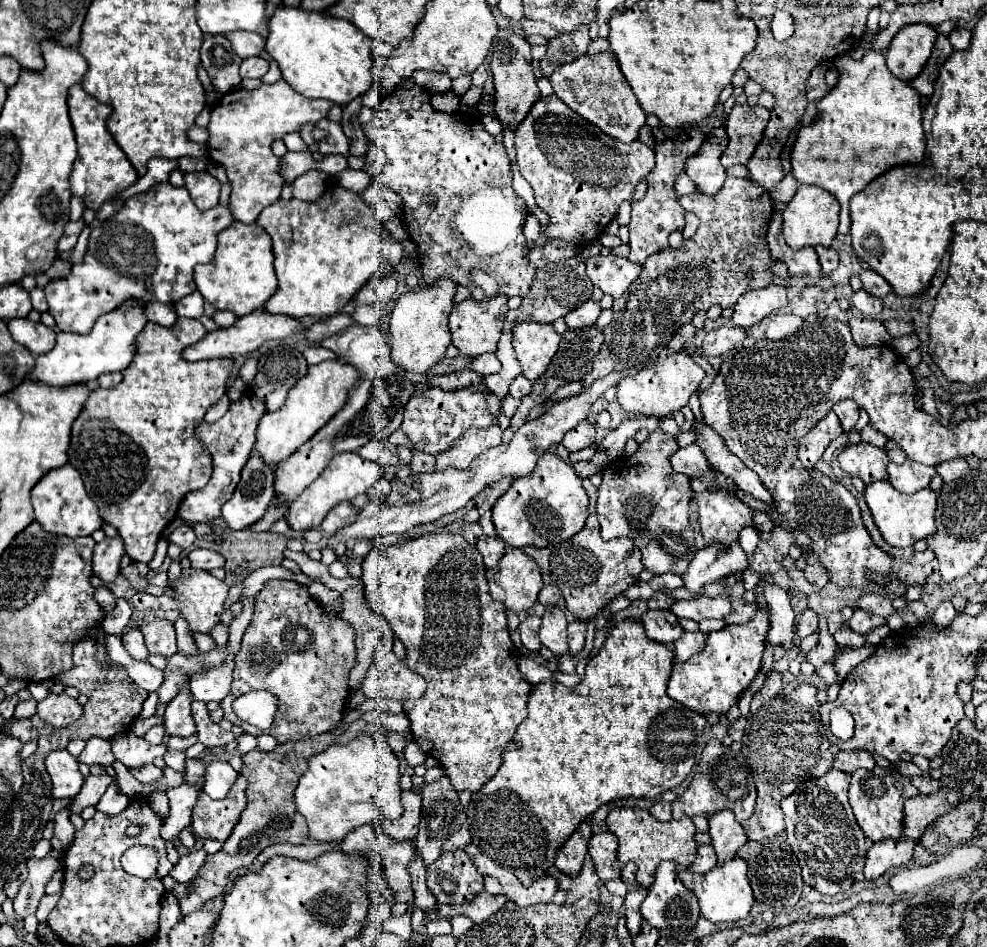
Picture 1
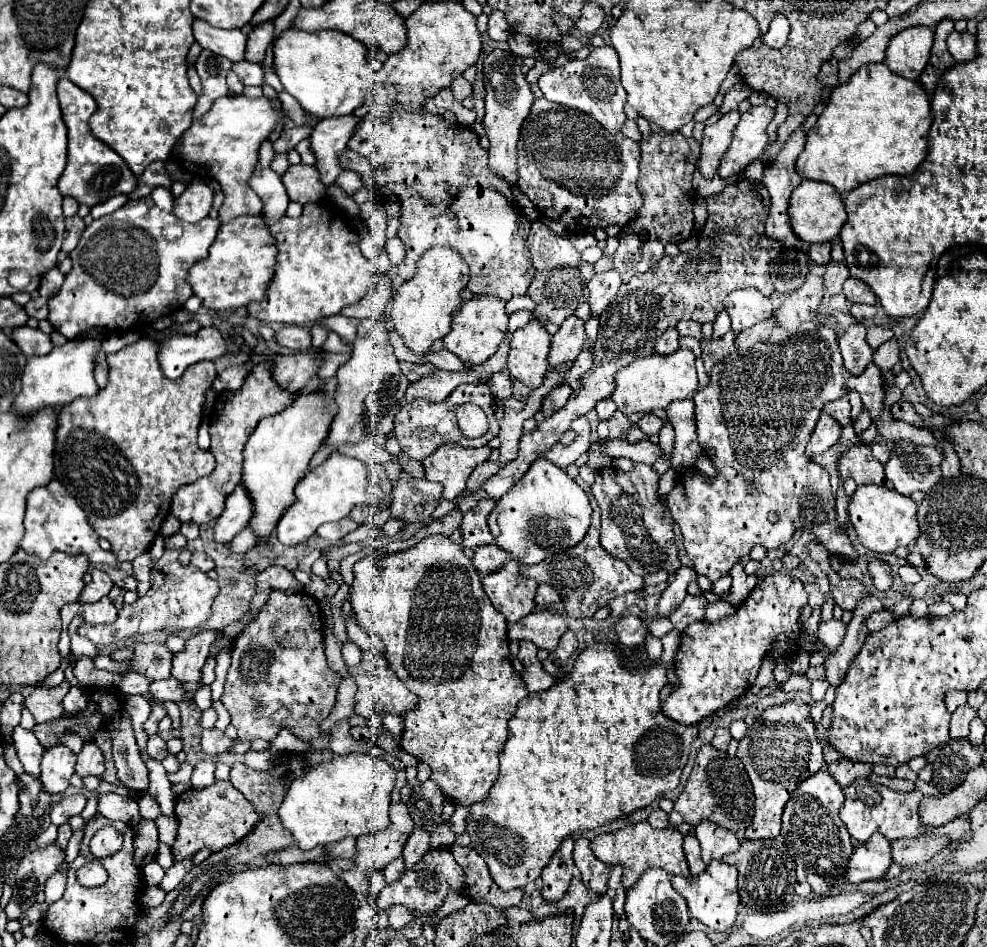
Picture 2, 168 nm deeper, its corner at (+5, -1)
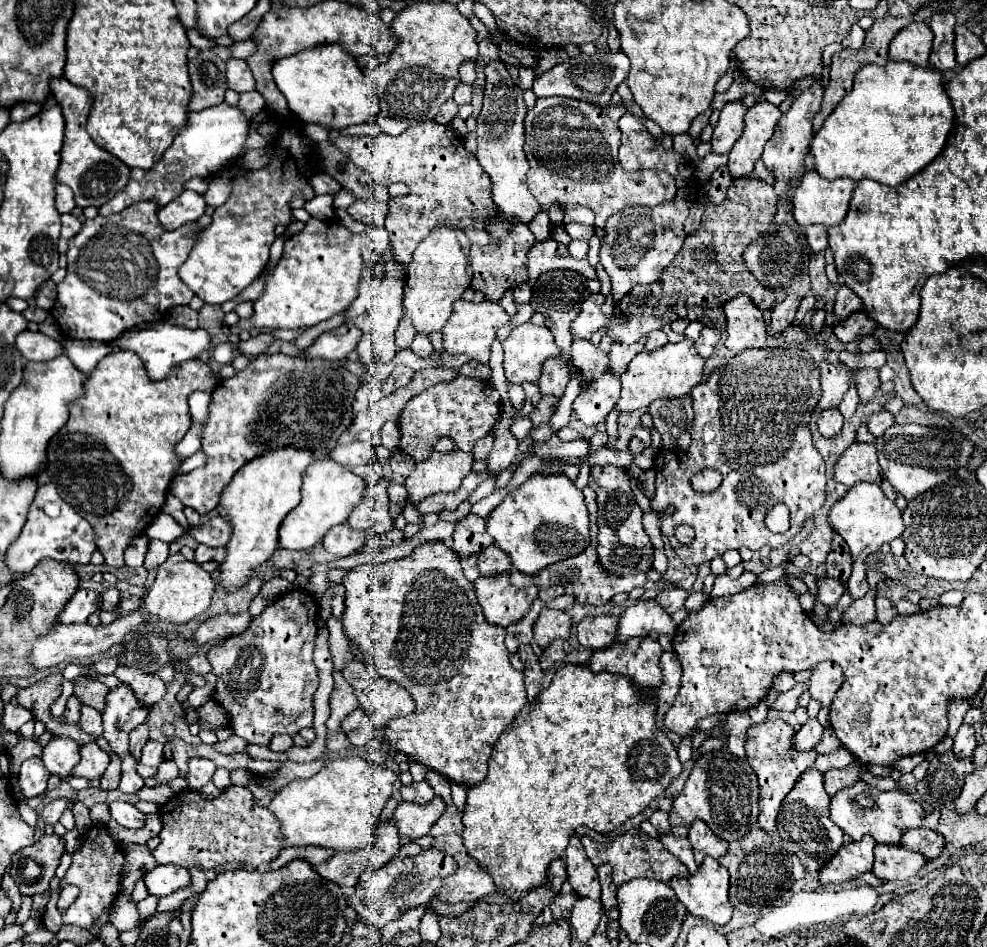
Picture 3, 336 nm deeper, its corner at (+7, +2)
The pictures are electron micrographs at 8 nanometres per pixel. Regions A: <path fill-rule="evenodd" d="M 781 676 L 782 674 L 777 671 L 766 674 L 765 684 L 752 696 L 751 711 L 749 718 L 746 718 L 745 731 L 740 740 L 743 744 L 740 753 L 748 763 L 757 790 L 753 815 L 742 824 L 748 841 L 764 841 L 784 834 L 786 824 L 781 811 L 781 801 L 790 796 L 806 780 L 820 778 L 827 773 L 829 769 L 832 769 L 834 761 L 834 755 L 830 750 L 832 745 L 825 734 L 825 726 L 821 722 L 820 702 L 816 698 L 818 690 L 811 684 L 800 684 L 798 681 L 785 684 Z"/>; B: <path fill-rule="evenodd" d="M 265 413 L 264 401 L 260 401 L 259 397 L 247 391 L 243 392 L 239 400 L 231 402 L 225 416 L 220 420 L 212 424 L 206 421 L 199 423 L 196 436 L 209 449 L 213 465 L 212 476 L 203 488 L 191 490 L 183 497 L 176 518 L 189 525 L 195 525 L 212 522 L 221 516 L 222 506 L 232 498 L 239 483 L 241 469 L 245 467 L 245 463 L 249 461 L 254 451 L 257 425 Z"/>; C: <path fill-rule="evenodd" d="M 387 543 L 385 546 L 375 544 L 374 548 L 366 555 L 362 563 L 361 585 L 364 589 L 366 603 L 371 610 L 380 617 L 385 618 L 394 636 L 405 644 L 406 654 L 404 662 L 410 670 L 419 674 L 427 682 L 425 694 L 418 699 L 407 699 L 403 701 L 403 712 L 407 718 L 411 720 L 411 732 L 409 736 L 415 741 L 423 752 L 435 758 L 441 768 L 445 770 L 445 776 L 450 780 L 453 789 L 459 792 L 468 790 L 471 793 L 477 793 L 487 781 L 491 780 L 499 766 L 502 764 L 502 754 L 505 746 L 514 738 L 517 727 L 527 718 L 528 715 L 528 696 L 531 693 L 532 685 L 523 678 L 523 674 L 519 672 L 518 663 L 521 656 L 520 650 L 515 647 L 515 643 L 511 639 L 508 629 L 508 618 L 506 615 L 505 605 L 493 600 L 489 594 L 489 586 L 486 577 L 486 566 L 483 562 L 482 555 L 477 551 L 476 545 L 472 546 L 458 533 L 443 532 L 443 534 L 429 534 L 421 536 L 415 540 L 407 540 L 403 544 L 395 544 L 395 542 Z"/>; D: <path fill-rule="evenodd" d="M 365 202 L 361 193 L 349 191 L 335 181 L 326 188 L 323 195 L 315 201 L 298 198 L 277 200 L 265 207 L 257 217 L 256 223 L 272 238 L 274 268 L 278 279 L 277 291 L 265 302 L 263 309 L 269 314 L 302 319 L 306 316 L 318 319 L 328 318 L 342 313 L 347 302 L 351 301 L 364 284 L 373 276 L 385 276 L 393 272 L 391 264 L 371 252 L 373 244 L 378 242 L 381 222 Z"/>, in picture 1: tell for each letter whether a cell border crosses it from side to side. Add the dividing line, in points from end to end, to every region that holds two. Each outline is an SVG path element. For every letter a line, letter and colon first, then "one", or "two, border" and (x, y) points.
A: one
B: one
C: one
D: one

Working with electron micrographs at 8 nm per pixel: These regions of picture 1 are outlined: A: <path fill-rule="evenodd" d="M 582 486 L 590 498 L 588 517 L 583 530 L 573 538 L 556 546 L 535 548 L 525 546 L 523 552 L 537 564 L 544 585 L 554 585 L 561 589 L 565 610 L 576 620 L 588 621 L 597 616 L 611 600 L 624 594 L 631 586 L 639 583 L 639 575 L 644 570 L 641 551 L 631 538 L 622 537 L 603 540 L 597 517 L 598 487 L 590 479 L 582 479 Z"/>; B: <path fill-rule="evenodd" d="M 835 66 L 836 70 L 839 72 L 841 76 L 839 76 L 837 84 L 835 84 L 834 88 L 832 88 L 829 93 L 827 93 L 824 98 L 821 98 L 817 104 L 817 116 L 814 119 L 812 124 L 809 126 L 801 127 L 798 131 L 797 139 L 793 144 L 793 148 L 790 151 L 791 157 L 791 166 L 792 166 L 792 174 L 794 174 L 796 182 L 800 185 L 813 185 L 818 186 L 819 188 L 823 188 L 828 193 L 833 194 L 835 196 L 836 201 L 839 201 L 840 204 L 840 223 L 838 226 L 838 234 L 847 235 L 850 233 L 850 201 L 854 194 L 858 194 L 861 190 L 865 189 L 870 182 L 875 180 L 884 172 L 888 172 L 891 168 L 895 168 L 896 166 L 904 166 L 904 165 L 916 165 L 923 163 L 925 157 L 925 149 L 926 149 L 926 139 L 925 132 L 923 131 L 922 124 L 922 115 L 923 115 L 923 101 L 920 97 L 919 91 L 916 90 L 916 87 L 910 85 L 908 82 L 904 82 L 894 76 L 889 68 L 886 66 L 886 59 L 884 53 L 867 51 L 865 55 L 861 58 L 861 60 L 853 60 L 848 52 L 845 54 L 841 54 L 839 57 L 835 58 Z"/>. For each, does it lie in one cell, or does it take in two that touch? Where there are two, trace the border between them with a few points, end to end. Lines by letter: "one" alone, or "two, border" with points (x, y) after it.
A: one
B: one

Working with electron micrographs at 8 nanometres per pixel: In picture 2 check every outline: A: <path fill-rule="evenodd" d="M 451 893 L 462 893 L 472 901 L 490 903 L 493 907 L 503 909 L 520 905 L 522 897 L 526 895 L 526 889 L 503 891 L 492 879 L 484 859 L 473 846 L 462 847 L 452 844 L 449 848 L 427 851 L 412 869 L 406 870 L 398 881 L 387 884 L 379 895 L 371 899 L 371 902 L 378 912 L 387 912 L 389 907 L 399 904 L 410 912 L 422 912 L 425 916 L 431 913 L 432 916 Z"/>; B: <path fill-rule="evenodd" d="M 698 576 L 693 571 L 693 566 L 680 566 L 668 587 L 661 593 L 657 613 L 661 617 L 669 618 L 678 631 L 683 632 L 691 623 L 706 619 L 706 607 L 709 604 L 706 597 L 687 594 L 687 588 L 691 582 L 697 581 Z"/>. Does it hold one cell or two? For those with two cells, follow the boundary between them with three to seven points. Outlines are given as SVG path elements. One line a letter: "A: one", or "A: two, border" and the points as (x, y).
A: two, border (449, 848), (453, 858), (463, 870), (464, 886), (462, 892)
B: two, border (687, 594), (669, 614), (669, 617)

